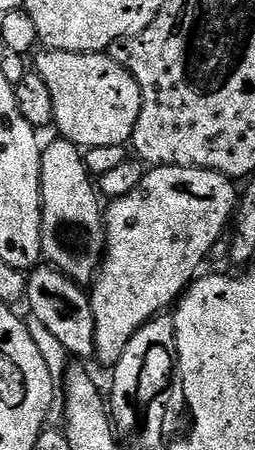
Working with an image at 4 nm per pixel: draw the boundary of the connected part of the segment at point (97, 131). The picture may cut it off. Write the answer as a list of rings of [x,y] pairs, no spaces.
[[[42,49],[36,58],[35,72],[43,76],[55,103],[53,121],[60,137],[82,148],[107,144],[125,146],[132,139],[141,111],[141,89],[129,71],[108,53],[76,54]]]

